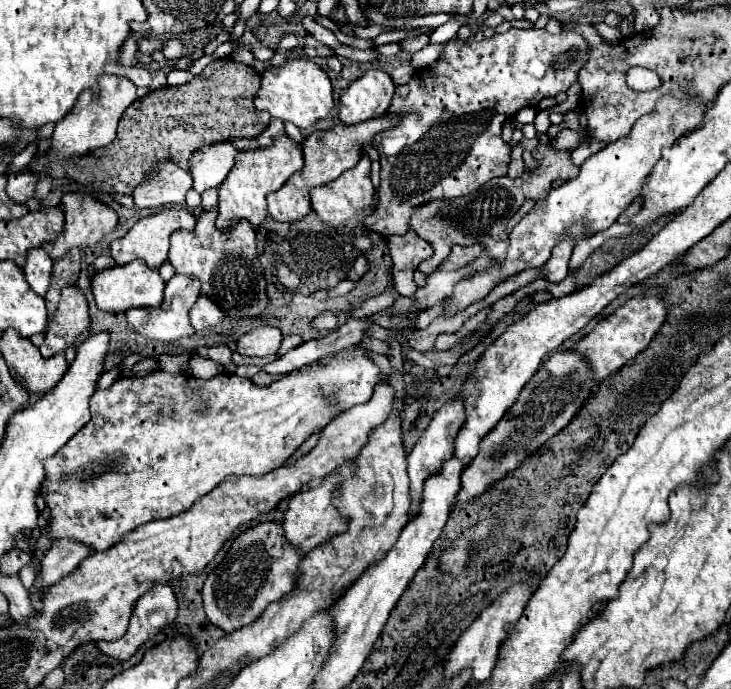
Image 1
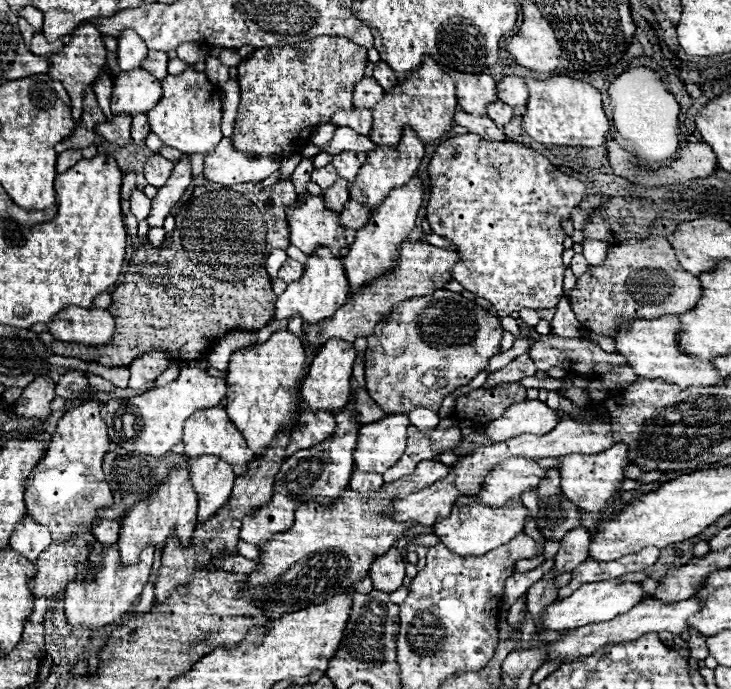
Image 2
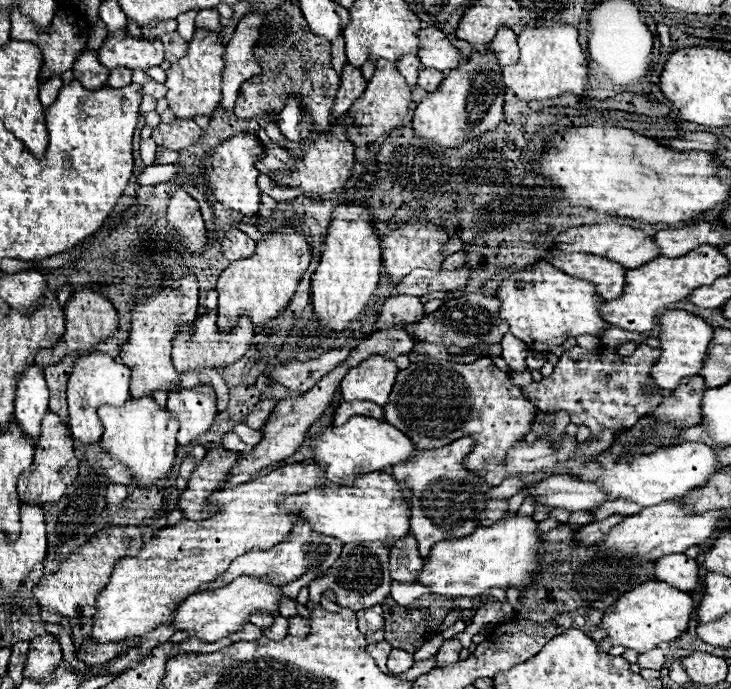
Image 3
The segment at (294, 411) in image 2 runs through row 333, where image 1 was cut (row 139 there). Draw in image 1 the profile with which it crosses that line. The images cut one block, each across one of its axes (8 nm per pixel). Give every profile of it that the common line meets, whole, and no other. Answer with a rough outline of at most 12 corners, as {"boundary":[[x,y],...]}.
{"boundary":[[286,134],[238,152],[218,186],[216,228],[268,218],[266,194],[304,166]]}

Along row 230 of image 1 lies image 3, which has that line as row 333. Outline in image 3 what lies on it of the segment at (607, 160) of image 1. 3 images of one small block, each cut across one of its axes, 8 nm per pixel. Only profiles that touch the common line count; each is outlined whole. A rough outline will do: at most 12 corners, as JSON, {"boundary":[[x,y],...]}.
{"boundary":[[536,260],[502,280],[500,318],[530,350],[606,324],[594,284]]}

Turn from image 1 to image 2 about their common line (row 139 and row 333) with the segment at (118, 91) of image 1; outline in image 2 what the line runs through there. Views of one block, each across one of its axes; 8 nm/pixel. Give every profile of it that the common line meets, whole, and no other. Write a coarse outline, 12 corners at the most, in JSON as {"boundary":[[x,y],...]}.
{"boundary":[[64,308],[50,334],[60,342],[104,346],[114,316],[102,308]]}

